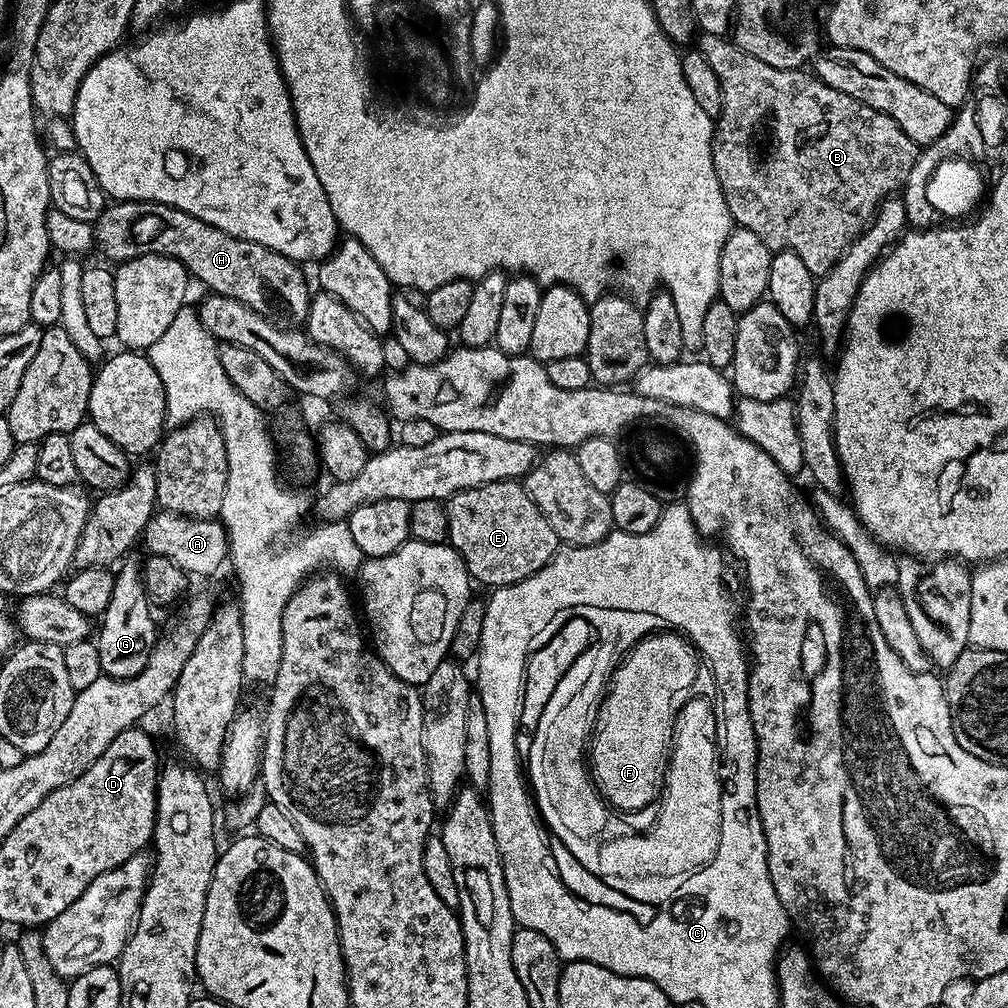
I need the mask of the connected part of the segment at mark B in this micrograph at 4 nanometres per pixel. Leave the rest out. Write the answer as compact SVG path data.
M700 32L698 50L722 82L722 110L712 133L712 161L733 221L754 230L773 253L798 254L813 276L826 275L852 239L867 228L880 203L903 189L918 145L902 134L902 126L894 118L826 86L811 71L766 66L736 47L727 35Z

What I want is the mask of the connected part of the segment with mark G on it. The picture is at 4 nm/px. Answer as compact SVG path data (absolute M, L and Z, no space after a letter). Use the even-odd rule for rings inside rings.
M125 559L115 569L114 590L110 593L104 615L99 617L98 631L94 636L101 673L115 680L129 680L142 674L158 639L156 620L152 617L154 605L148 601L144 585L144 570L139 559L132 559Z

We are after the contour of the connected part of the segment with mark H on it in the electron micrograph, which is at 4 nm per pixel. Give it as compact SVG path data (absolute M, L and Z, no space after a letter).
M121 200L105 207L94 225L96 248L108 260L123 262L139 256L169 256L188 271L189 277L199 280L209 293L237 300L250 310L254 310L262 318L278 328L299 329L307 325L308 311L312 305L313 293L308 292L308 280L299 263L287 260L282 254L270 250L266 246L258 246L258 242L250 242L242 238L234 238L206 222L202 218L194 218L194 214L171 208L165 204L150 204L142 200Z

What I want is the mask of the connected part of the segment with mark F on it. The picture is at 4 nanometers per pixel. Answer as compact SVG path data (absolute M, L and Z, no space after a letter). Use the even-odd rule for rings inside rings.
M664 630L644 638L632 653L629 651L619 661L613 671L590 737L590 775L596 790L612 808L624 814L639 813L644 810L639 808L646 807L651 800L653 803L659 797L664 786L664 774L668 770L668 754L673 747L672 732L677 731L676 715L690 698L691 692L688 691L696 680L698 656L683 635Z

